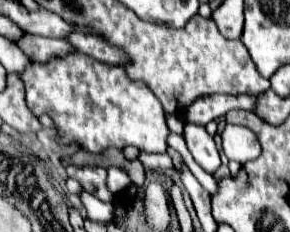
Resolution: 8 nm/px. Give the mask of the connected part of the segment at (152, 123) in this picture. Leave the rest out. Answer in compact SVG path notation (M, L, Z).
M74 52L70 56L52 60L48 64L32 62L22 72L22 82L26 86L26 104L30 110L34 110L36 116L48 114L60 132L60 142L78 142L82 148L90 152L102 152L104 148L124 148L124 146L136 146L144 152L166 152L168 144L168 124L164 110L160 106L160 100L156 94L144 84L144 82L132 82L120 66L104 64L94 58L88 58L86 54Z

